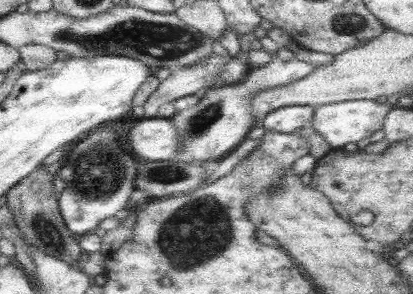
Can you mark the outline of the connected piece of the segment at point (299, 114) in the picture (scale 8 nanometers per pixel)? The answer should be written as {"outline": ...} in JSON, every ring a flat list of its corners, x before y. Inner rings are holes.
{"outline":[[289,106,268,113,262,125,265,130,275,133,292,134,310,125,314,107]]}

